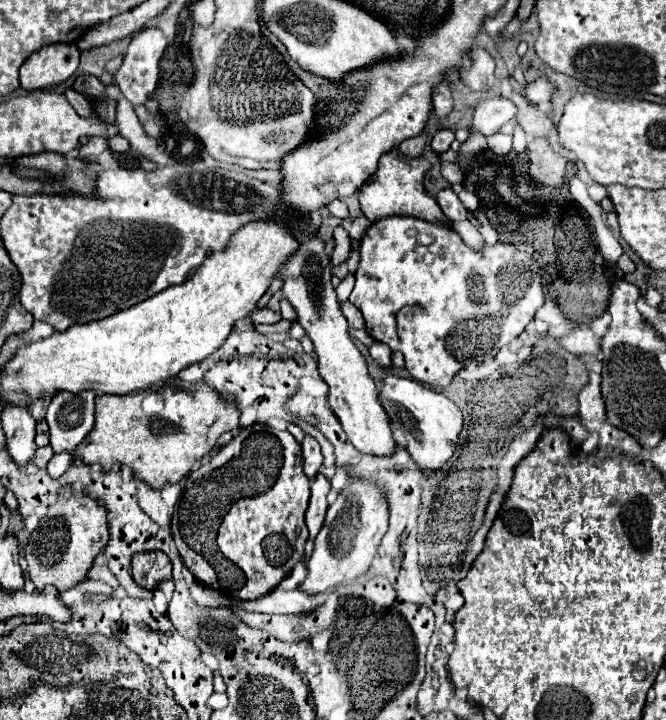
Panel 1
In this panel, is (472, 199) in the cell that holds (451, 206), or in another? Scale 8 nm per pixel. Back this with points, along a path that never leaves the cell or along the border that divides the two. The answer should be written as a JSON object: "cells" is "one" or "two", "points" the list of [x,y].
{"cells":"two","points":[[458,195],[459,200],[462,202],[463,206],[467,209],[468,212]]}

